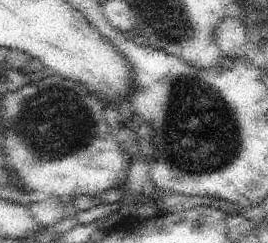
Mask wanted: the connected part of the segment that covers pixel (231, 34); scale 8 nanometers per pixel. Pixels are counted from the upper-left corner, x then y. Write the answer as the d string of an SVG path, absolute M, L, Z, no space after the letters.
M227 17L215 31L215 41L223 55L231 59L245 57L245 45L250 41L246 23L238 17Z

